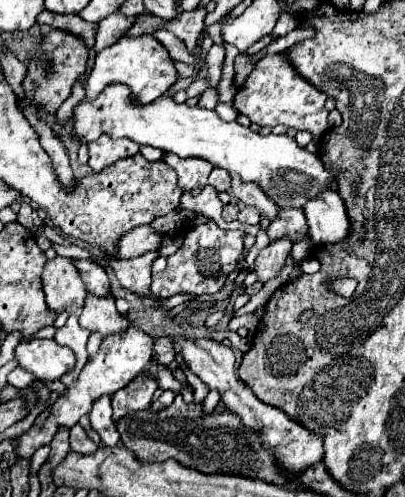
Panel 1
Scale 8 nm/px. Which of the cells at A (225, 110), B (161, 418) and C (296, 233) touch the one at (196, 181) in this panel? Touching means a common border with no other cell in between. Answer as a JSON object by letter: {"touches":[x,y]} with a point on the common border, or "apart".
{"A":"apart","B":"apart","C":"apart"}

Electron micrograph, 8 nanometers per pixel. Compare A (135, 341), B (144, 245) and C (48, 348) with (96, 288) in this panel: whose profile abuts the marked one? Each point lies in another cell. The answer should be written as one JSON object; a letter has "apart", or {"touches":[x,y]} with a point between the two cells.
{"A":"apart","B":"apart","C":"apart"}

